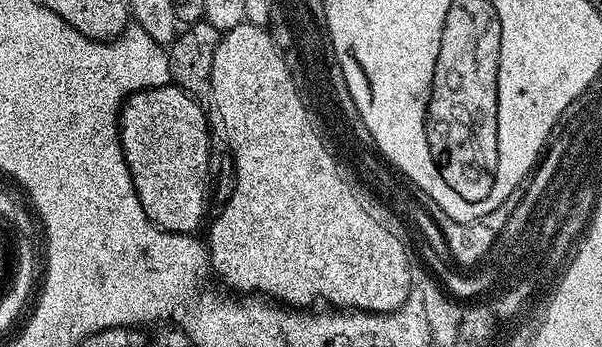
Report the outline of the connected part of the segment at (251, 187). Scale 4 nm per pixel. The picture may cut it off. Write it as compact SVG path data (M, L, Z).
M242 22L240 25L236 25L231 31L225 32L219 38L218 44L216 45L216 57L212 57L212 73L210 74L210 89L208 92L209 98L214 98L214 107L218 110L218 119L222 122L222 131L226 134L226 139L230 142L230 147L228 147L229 154L234 156L234 190L229 192L228 198L230 199L226 203L226 208L218 215L218 220L210 227L210 239L208 238L208 246L210 249L210 265L215 276L219 275L224 282L227 283L229 290L234 293L253 293L258 297L269 297L271 300L277 301L283 305L289 305L294 309L306 309L314 303L317 299L323 299L323 304L329 305L334 309L357 309L360 311L375 311L376 313L384 313L385 311L395 311L400 309L400 305L404 305L404 301L408 296L410 296L412 290L412 260L410 261L409 257L406 256L406 247L393 235L391 228L384 223L377 223L376 221L371 221L371 219L366 220L363 215L361 215L357 209L352 205L350 200L350 194L344 193L342 188L342 180L346 177L345 174L342 174L336 164L334 164L333 156L331 152L320 153L318 147L318 139L312 137L312 133L309 129L304 129L304 117L302 116L301 107L296 106L296 97L300 94L299 84L296 82L295 76L292 74L292 68L286 62L286 59L283 55L283 52L279 50L277 44L274 43L273 34L266 27L257 27L248 22Z

